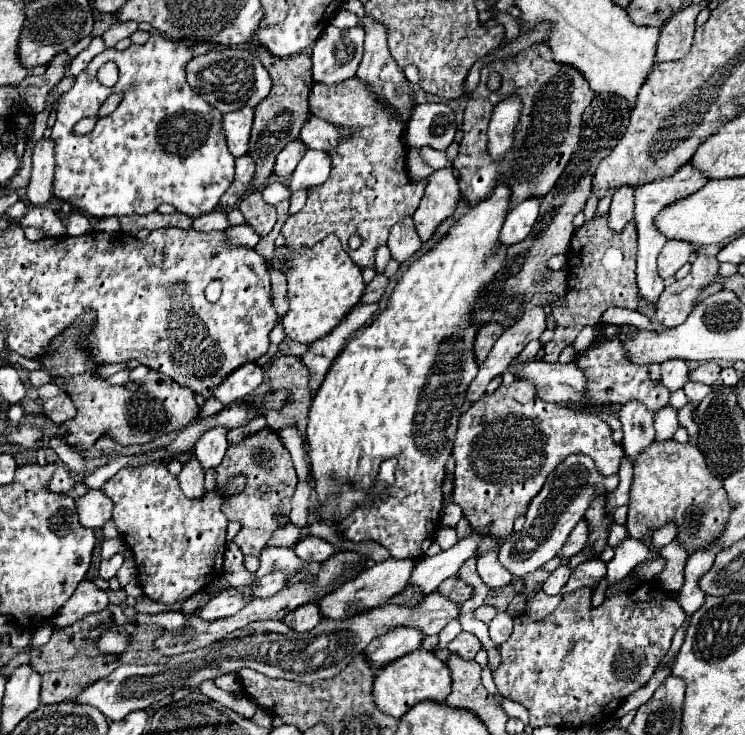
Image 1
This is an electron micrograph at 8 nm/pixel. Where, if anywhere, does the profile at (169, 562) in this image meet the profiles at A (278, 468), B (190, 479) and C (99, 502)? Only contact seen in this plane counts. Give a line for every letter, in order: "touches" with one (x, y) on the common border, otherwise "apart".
A: touches (234, 496)
B: touches (183, 493)
C: touches (110, 499)

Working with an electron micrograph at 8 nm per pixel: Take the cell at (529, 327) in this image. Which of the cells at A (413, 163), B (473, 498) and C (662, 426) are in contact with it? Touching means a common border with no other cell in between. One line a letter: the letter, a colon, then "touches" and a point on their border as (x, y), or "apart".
A: apart
B: touches (477, 399)
C: apart

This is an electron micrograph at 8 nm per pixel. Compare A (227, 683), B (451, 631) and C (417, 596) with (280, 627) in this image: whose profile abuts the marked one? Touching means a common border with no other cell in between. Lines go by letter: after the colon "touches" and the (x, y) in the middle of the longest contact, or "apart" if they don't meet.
A: touches (224, 673)
B: touches (447, 623)
C: touches (407, 608)

